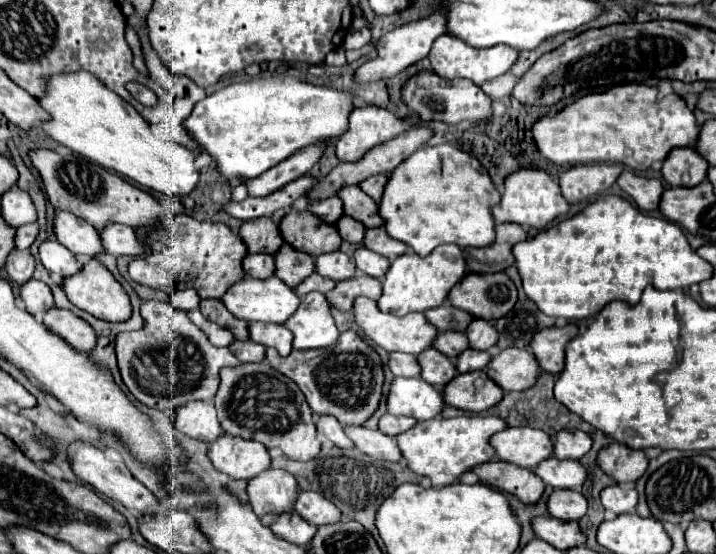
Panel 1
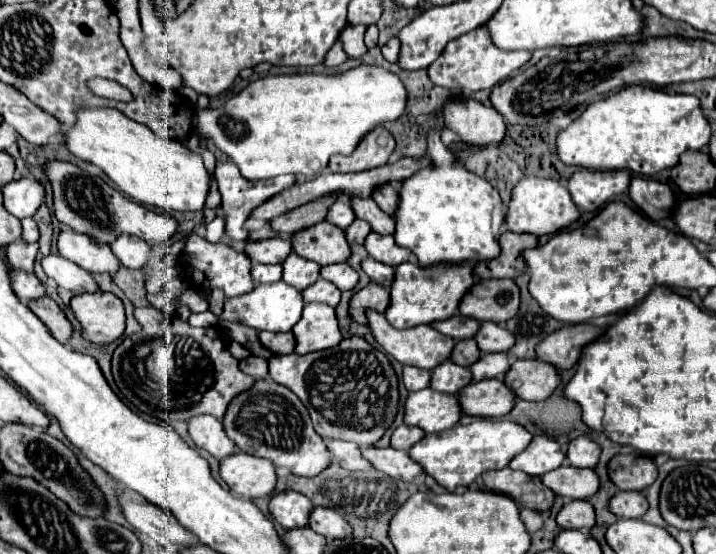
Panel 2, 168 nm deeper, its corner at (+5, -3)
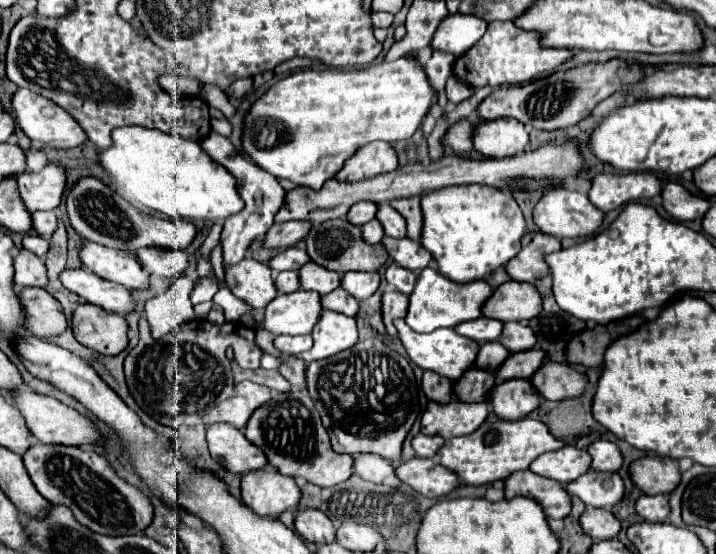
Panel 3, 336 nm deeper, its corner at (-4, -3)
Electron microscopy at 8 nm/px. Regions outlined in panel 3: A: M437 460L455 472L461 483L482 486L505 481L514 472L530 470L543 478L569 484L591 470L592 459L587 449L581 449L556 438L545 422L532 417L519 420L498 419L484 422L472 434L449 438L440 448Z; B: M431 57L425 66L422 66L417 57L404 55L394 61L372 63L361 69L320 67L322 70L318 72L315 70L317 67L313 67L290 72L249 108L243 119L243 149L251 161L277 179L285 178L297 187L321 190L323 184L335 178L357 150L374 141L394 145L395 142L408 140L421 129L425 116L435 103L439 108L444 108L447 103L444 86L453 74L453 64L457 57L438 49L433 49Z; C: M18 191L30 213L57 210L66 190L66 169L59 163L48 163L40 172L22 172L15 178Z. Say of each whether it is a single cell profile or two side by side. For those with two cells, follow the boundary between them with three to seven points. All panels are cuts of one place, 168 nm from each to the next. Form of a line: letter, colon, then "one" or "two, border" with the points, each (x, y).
A: two, border (567, 444), (560, 449), (545, 451), (540, 454), (529, 465), (529, 469)
B: two, border (424, 66), (425, 74), (436, 90), (437, 102)
C: one

